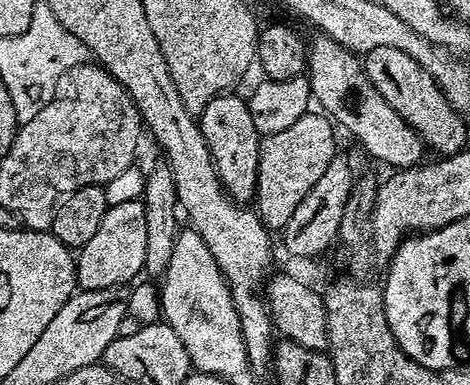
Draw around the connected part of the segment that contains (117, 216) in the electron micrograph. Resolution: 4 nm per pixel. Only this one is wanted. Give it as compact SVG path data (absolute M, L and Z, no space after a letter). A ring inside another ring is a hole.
M136 200L136 201L124 201L123 204L109 205L104 214L104 218L100 220L100 227L96 228L96 233L88 240L88 243L82 247L79 247L77 256L75 257L75 283L77 287L81 290L86 291L96 291L96 290L109 290L115 289L119 286L127 285L126 282L132 280L135 281L140 275L141 272L145 269L144 266L144 255L147 251L147 214L145 203Z

